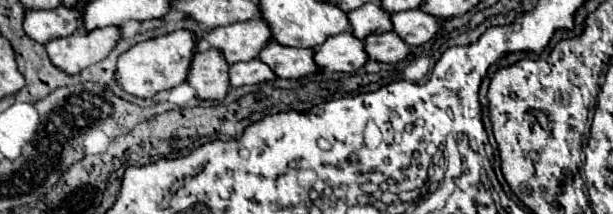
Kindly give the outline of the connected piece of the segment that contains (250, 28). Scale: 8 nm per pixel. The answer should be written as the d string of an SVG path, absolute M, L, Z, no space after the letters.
M252 18L246 22L212 28L204 38L210 48L222 52L228 64L236 64L258 58L260 50L272 40L272 34L262 18Z

